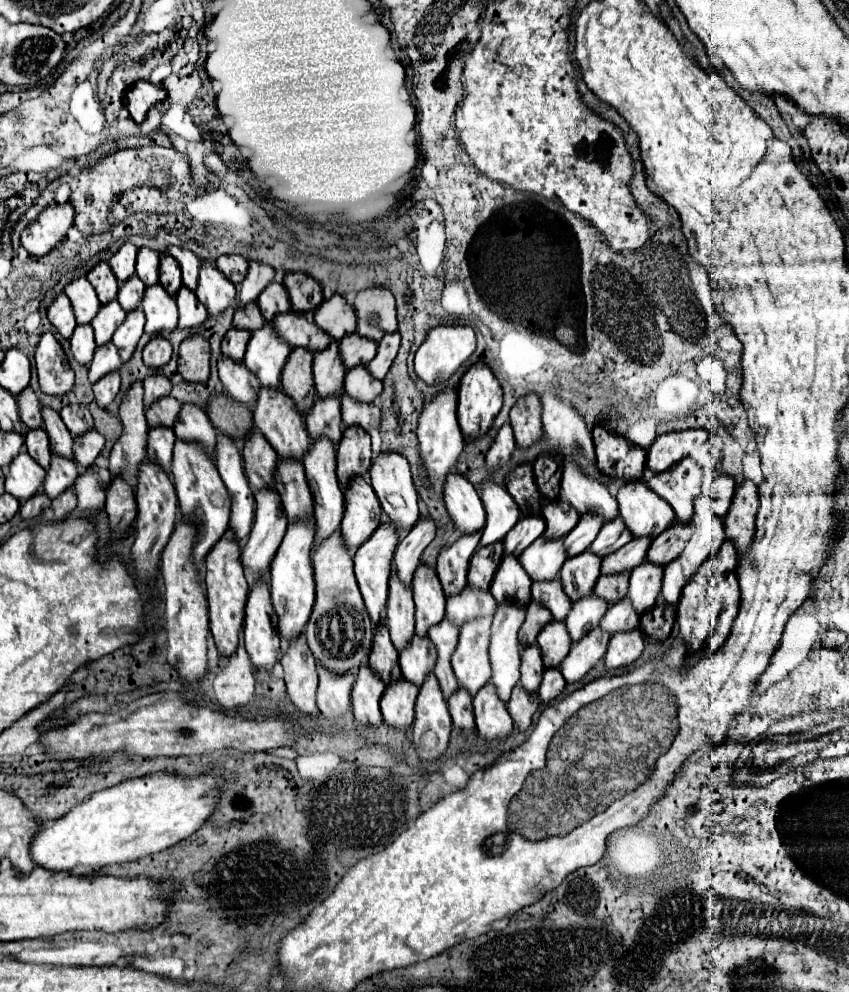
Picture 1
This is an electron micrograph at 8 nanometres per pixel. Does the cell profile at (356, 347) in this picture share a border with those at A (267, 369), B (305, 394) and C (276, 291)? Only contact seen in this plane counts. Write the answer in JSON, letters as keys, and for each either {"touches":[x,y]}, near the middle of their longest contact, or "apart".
{"A":"apart","B":"apart","C":"apart"}

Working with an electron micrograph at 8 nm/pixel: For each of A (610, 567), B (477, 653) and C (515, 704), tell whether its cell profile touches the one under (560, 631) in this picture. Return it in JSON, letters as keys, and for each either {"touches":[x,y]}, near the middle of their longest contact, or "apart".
{"A":"apart","B":"apart","C":"apart"}

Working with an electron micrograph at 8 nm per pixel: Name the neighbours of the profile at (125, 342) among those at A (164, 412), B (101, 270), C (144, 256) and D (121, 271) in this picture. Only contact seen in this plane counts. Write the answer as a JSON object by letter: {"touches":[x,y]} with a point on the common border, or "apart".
{"A":"apart","B":"apart","C":"apart","D":"apart"}

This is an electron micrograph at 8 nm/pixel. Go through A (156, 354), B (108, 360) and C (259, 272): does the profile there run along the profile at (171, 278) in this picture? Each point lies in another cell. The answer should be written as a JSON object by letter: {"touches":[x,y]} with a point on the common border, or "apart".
{"A":"apart","B":"apart","C":"apart"}

